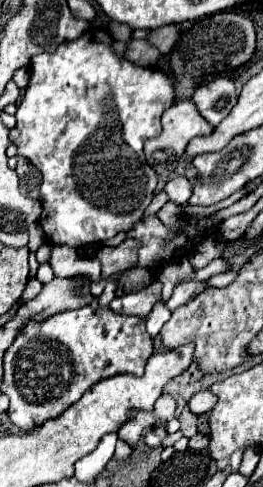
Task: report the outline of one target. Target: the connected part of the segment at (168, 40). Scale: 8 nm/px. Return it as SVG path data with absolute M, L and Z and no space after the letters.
M161 26L159 30L153 30L147 36L147 42L151 46L155 46L161 54L167 54L173 48L173 44L177 42L177 38L179 38L179 32L175 26Z

